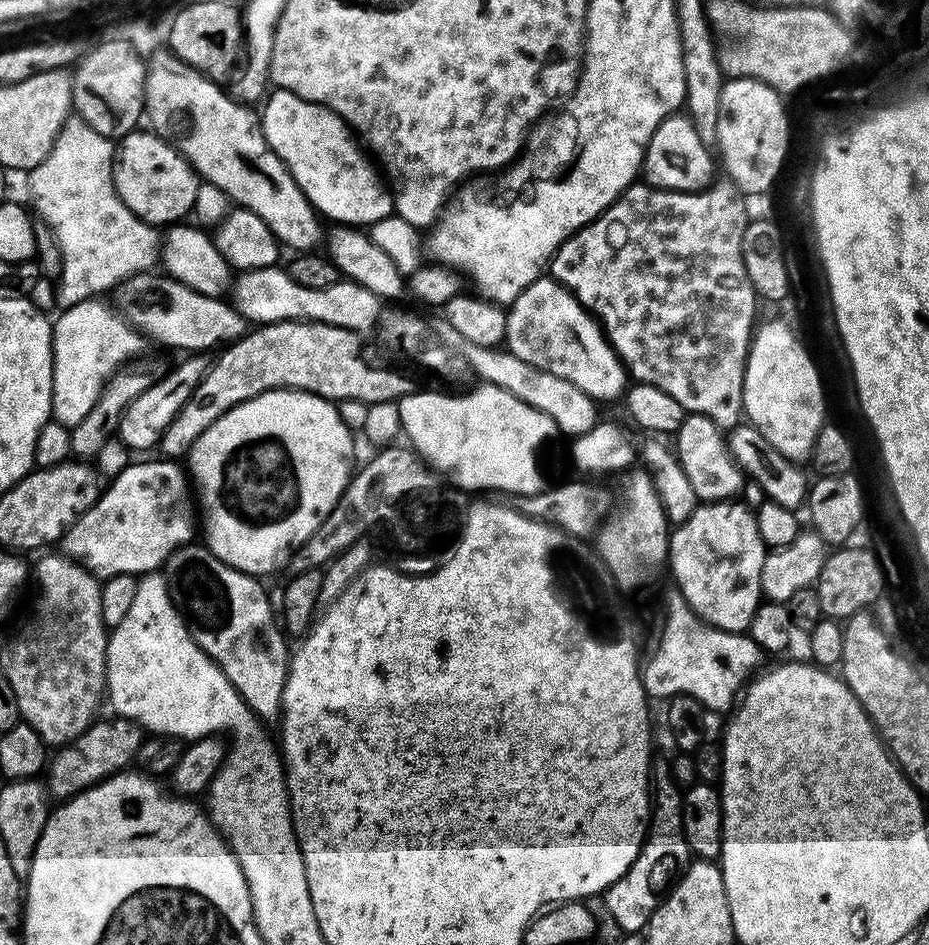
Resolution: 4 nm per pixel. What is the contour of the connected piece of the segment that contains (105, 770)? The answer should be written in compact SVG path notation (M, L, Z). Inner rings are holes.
M97 719L72 744L55 749L46 765L46 791L49 797L56 799L57 796L57 801L63 802L102 783L107 776L125 771L133 763L140 744L146 740L146 733L134 720L111 719Z

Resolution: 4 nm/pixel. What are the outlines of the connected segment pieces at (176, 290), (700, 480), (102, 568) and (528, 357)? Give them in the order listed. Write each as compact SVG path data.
M155 271L139 272L119 285L115 293L119 315L149 341L181 348L184 354L204 354L207 348L219 349L244 335L244 315L227 299L198 294L167 274L156 275Z
M697 412L685 415L682 426L674 433L674 440L676 440L674 451L680 457L682 470L686 470L686 478L690 478L690 486L694 486L697 501L705 504L714 504L718 500L735 501L743 493L746 477L728 450L725 433L709 416L703 416Z
M155 458L156 460L144 460L141 464L136 462L129 463L127 468L124 468L118 475L110 480L107 487L100 493L100 497L94 502L94 506L90 510L86 510L86 514L82 514L82 518L78 518L78 522L74 522L74 526L70 526L70 530L66 530L62 541L63 555L70 557L72 560L77 560L86 571L92 573L93 576L101 581L110 579L111 576L135 576L137 578L155 573L157 570L163 569L164 563L170 558L170 554L174 550L178 550L184 544L193 543L192 536L192 508L194 512L194 500L190 495L190 480L186 475L185 469L179 468L177 461L172 458Z
M551 278L535 280L529 288L522 290L522 294L518 294L518 298L506 313L504 334L506 348L522 362L565 379L596 402L616 400L619 396L621 399L625 395L630 384L627 368L620 361L619 354L612 349L612 343L604 335L599 320L587 308L582 307L563 284Z

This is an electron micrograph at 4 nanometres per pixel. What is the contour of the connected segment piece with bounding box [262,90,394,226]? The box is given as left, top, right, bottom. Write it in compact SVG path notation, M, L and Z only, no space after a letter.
M283 90L273 91L263 101L262 106L264 106L262 127L264 137L268 140L268 147L276 152L280 161L288 167L288 172L295 178L296 185L304 191L304 197L310 201L321 217L329 216L332 222L349 226L371 226L374 222L393 215L394 205L391 191L378 175L373 161L362 151L352 129L345 124L344 119L338 113L331 112L329 108L324 108L321 104L306 102L294 95L293 92Z

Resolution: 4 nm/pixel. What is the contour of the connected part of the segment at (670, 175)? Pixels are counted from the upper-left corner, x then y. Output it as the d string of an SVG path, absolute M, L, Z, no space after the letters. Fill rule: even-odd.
M673 114L658 126L658 130L652 135L652 141L648 144L648 151L644 153L643 175L647 183L666 188L669 192L698 192L705 191L714 180L714 164L711 151L705 147L700 138L698 130L692 125L692 121L684 114Z

